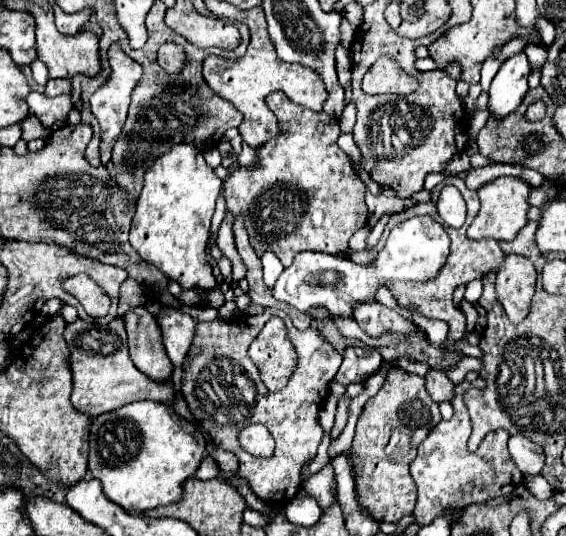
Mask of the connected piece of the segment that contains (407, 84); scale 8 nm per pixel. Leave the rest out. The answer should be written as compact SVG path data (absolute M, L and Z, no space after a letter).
M384 56L366 72L362 80L362 90L370 95L390 92L406 96L416 90L416 78L408 76L406 72L400 72L400 68L396 68L396 64L392 64L392 60Z

